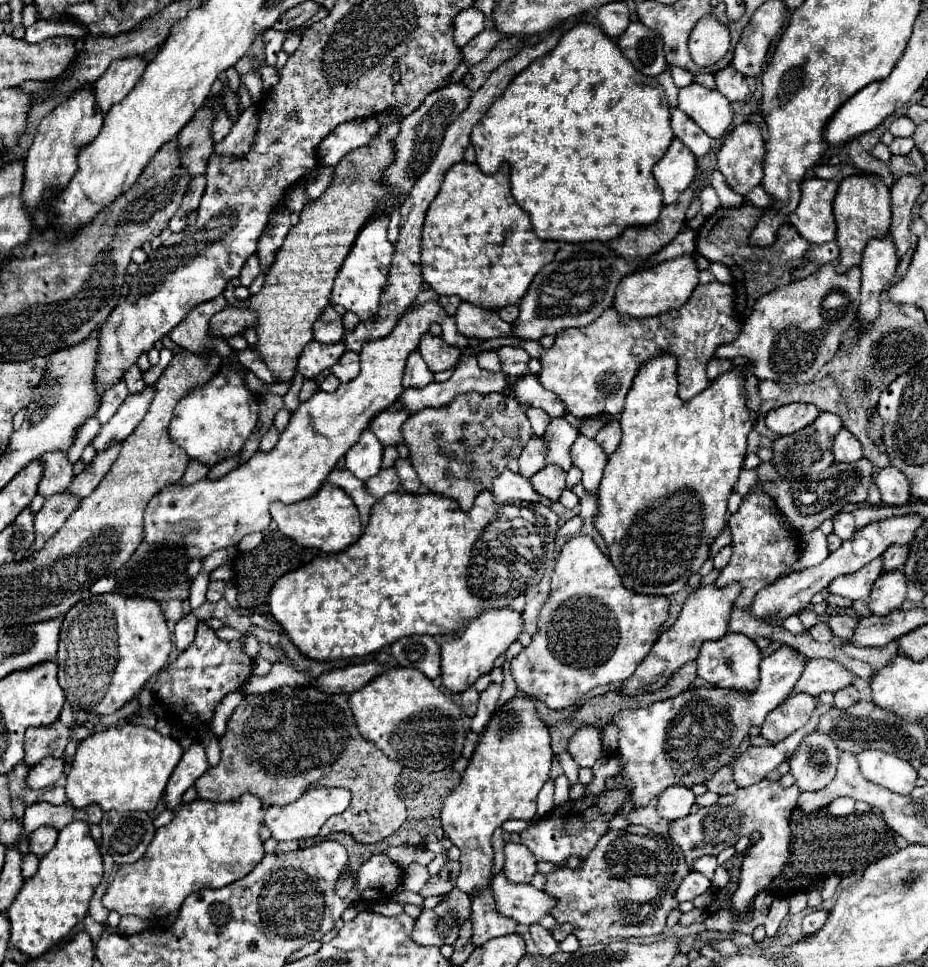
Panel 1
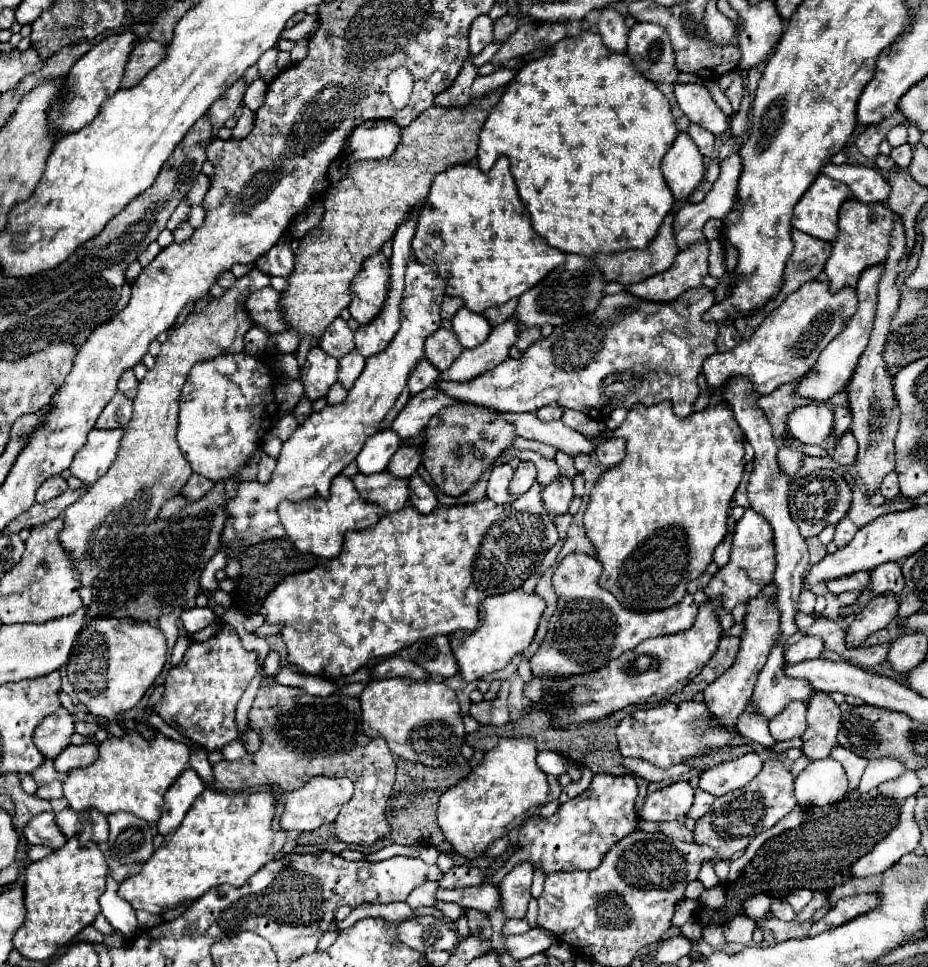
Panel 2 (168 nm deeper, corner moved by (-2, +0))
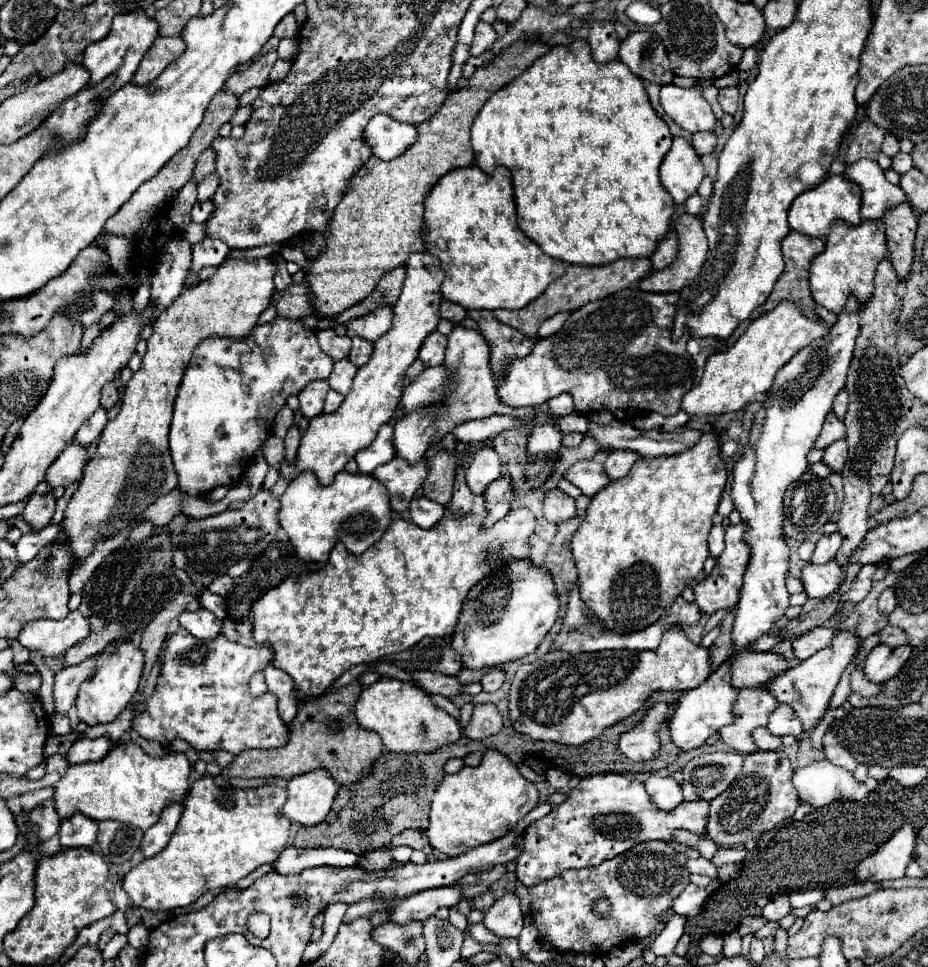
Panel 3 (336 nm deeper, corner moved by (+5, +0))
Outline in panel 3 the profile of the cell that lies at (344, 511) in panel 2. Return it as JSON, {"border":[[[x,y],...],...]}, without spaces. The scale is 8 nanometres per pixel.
{"border":[[[309,472],[299,474],[281,496],[279,524],[287,532],[297,556],[307,562],[327,562],[337,540],[343,540],[349,552],[361,554],[377,542],[391,522],[387,490],[371,476],[339,472],[335,482],[323,486]]]}

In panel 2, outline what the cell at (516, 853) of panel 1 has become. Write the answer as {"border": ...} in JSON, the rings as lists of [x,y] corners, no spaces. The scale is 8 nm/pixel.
{"border":[[[522,862],[514,866],[504,880],[500,882],[500,900],[502,900],[502,912],[506,918],[524,918],[528,910],[530,896],[530,884],[532,884],[534,868],[528,862]]]}

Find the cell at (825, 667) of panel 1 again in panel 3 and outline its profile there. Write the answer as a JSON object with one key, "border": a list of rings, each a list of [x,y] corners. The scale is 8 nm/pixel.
{"border":[[[739,688],[733,724],[719,730],[721,740],[739,752],[755,752],[751,732],[757,726],[767,726],[769,716],[779,706],[777,698],[765,688]]]}

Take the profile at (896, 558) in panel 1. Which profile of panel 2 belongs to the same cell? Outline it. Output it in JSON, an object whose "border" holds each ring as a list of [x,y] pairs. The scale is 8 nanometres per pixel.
{"border":[[[896,562],[880,564],[878,568],[874,568],[870,572],[870,580],[872,580],[872,590],[876,594],[902,596],[904,578],[902,578],[902,570],[900,570],[900,566]]]}

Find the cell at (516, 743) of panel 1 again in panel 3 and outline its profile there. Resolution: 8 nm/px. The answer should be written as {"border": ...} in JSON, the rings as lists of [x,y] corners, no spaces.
{"border":[[[487,750],[479,766],[463,766],[457,774],[447,774],[431,800],[429,844],[445,856],[463,852],[505,836],[539,802],[537,788],[525,780],[511,758],[503,752]]]}

